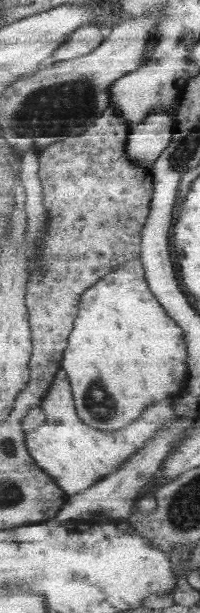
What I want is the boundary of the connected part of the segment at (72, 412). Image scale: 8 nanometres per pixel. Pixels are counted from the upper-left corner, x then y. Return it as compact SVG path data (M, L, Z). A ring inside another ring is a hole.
M62 367L56 374L47 396L41 402L47 415L46 423L32 431L26 431L27 446L32 457L69 497L84 492L112 473L120 471L132 455L144 449L148 441L176 417L172 409L173 401L168 398L152 405L148 413L144 413L134 425L128 425L128 429L104 431L83 422L74 399L71 378Z

